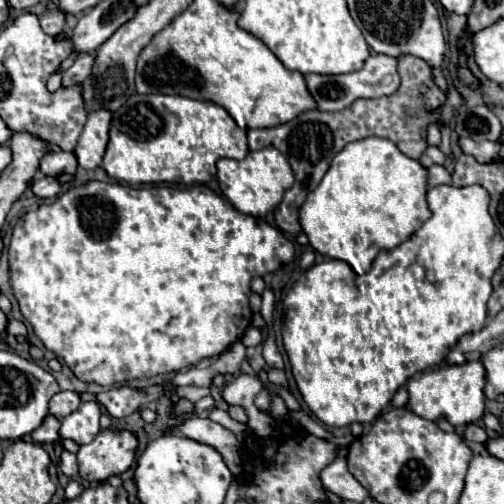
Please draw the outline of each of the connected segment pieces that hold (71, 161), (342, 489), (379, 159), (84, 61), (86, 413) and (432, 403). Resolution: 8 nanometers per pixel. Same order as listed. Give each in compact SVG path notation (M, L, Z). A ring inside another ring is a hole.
M51 151L41 159L41 171L43 175L49 175L49 177L57 177L59 173L73 175L77 171L77 157L75 153Z
M343 457L335 459L327 469L323 469L321 481L327 487L327 491L331 491L333 495L337 495L341 499L351 499L351 501L363 503L369 497L367 489L363 489L359 485L359 481L355 481L355 477L351 477L349 469L345 467Z
M367 137L351 141L333 157L323 181L301 205L301 227L315 251L331 259L341 259L349 263L357 275L363 275L383 249L395 249L431 217L427 207L427 179L427 169L419 161L403 155L389 139Z
M79 53L77 59L75 59L75 63L65 71L65 75L63 75L63 85L83 83L83 81L91 75L93 61L95 61L95 55L93 55L93 53Z
M83 401L77 411L61 419L61 429L59 429L61 439L73 439L79 445L91 443L93 437L101 431L99 417L101 411L97 401Z
M471 361L463 365L443 365L439 369L429 369L429 371L423 371L419 379L415 377L407 383L409 401L405 409L423 419L431 419L431 421L445 419L455 427L469 425L481 419L485 413L483 385L485 385L485 369L481 361Z

